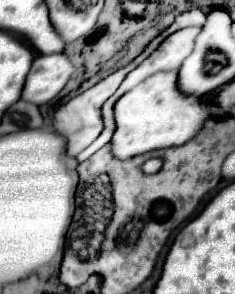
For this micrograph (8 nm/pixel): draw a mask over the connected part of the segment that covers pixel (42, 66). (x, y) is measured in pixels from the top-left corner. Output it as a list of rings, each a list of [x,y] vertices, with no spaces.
[[[61,53],[37,55],[31,71],[27,73],[27,83],[23,85],[21,99],[33,105],[51,101],[63,89],[73,71],[73,65]]]

